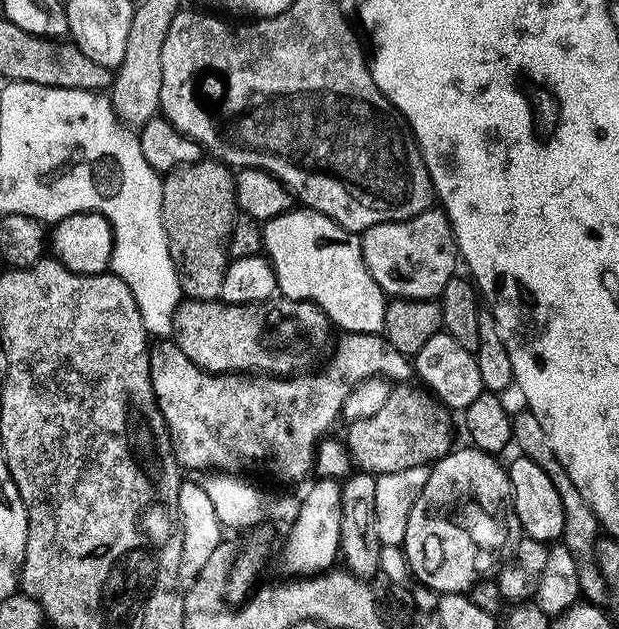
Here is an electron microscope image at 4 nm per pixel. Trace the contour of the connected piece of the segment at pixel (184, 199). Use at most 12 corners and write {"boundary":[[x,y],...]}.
{"boundary":[[224,164],[167,174],[162,224],[187,300],[216,303],[240,218]]}

